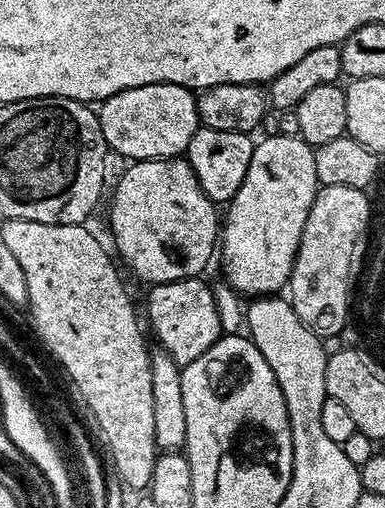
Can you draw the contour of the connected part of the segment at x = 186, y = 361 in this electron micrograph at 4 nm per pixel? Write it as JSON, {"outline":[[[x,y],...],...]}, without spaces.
{"outline":[[[187,277],[152,285],[149,290],[147,328],[156,332],[156,337],[160,340],[159,348],[177,365],[183,367],[194,363],[194,359],[214,347],[216,340],[222,336],[222,330],[212,298],[211,284],[207,285],[200,277]]]}

